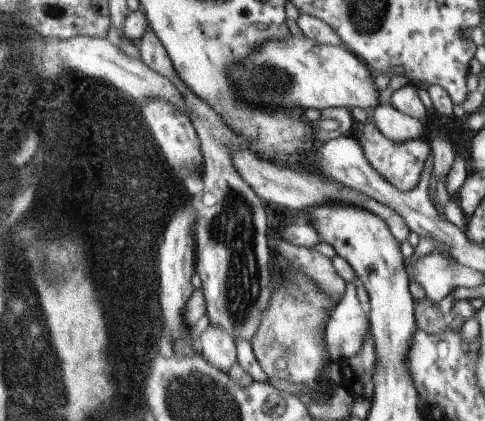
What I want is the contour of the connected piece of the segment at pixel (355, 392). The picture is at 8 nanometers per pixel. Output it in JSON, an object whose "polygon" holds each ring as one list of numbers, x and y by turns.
{"polygon":[[367,334,359,353,339,363,341,375,339,385,352,397,369,399,373,395,374,364,374,342,371,341,371,335]]}

